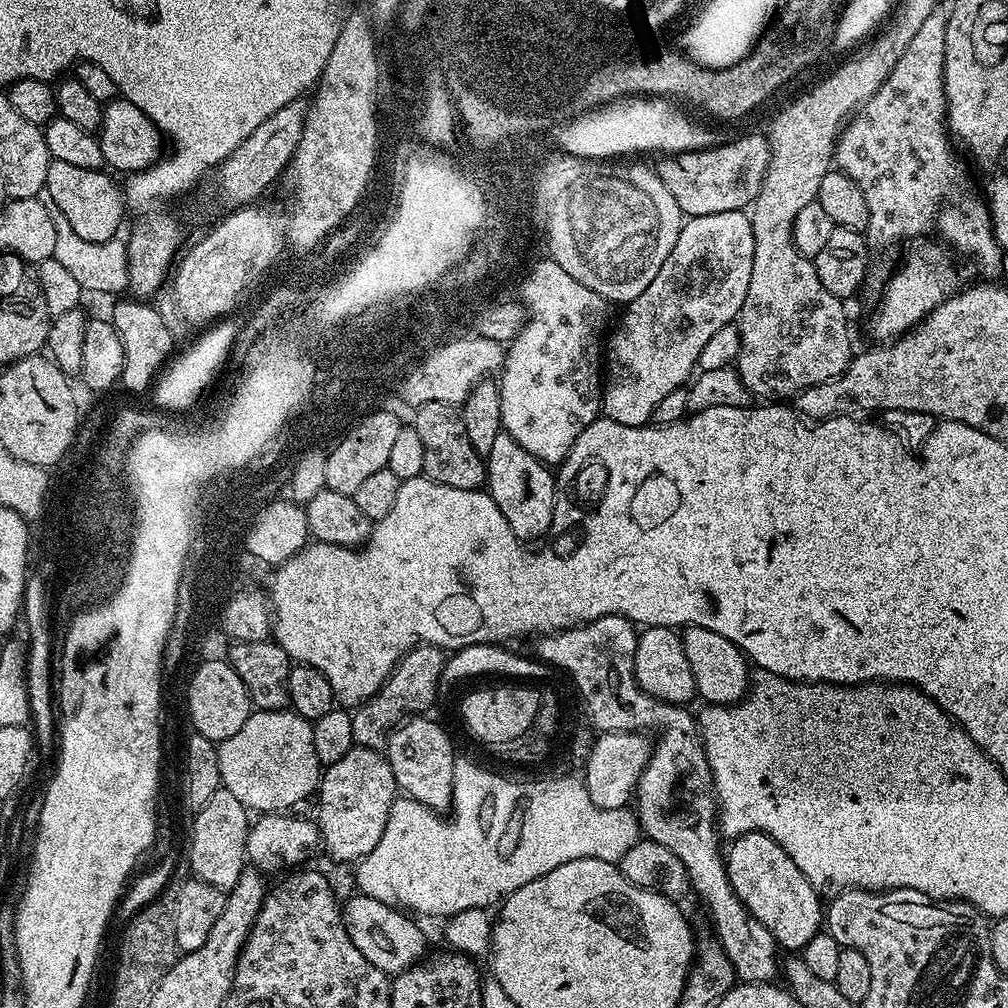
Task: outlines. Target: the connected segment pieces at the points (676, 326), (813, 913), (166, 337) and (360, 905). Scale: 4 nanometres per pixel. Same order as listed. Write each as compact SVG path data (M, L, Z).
M743 211L693 216L683 221L670 258L662 262L662 270L658 270L654 282L623 309L624 317L607 341L606 371L602 376L602 412L607 419L622 426L647 425L655 417L662 398L693 379L702 346L722 326L739 317L750 286L750 270L754 270L754 230L751 219Z
M747 832L744 836L735 837L729 844L732 845L729 848L727 845L726 848L726 867L728 881L734 894L743 902L746 910L750 914L754 914L754 918L758 918L758 922L762 922L762 926L766 926L766 930L770 930L770 934L776 939L777 945L781 949L802 950L806 946L806 942L810 942L810 938L814 938L817 932L821 931L821 897L817 896L816 891L810 886L810 882L806 882L802 870L798 870L798 866L794 866L794 858L790 858L790 854L786 854L786 850L782 850L782 846L778 846L778 842L774 842L774 838L761 832Z
M136 298L120 300L112 308L110 319L114 330L118 330L118 338L122 338L124 351L124 369L120 375L120 384L128 392L147 393L160 375L160 371L173 355L172 332L173 325L162 322L162 313L159 307L141 302Z
M363 894L355 895L348 901L343 901L342 915L344 924L348 927L350 942L354 942L358 950L362 950L366 962L373 964L378 970L395 974L405 972L425 955L424 932L411 920L411 915L405 914L399 907L378 902L376 898Z

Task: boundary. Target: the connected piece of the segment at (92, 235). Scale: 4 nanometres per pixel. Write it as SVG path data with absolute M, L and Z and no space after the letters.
M52 160L48 165L44 183L47 199L52 200L58 210L62 210L62 215L70 222L71 229L86 242L117 239L119 232L116 231L124 220L126 196L121 185L119 188L111 178L113 179L107 171L98 168L82 170L82 166L70 166L57 160Z

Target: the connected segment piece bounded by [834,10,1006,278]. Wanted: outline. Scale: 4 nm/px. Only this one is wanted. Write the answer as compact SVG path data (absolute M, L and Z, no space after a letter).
M937 10L922 22L906 54L877 92L840 129L834 164L866 194L870 218L866 239L873 249L928 238L937 232L951 246L976 263L981 277L996 278L1006 260L992 229L987 203L976 193L972 176L952 149L954 140L946 131L944 97L944 43L948 17Z

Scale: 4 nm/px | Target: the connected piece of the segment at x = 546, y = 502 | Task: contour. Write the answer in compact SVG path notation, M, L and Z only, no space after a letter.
M503 430L494 438L494 446L486 458L486 491L521 542L536 540L539 536L544 538L551 533L556 501L553 469L534 458L534 454L522 450L522 446Z

